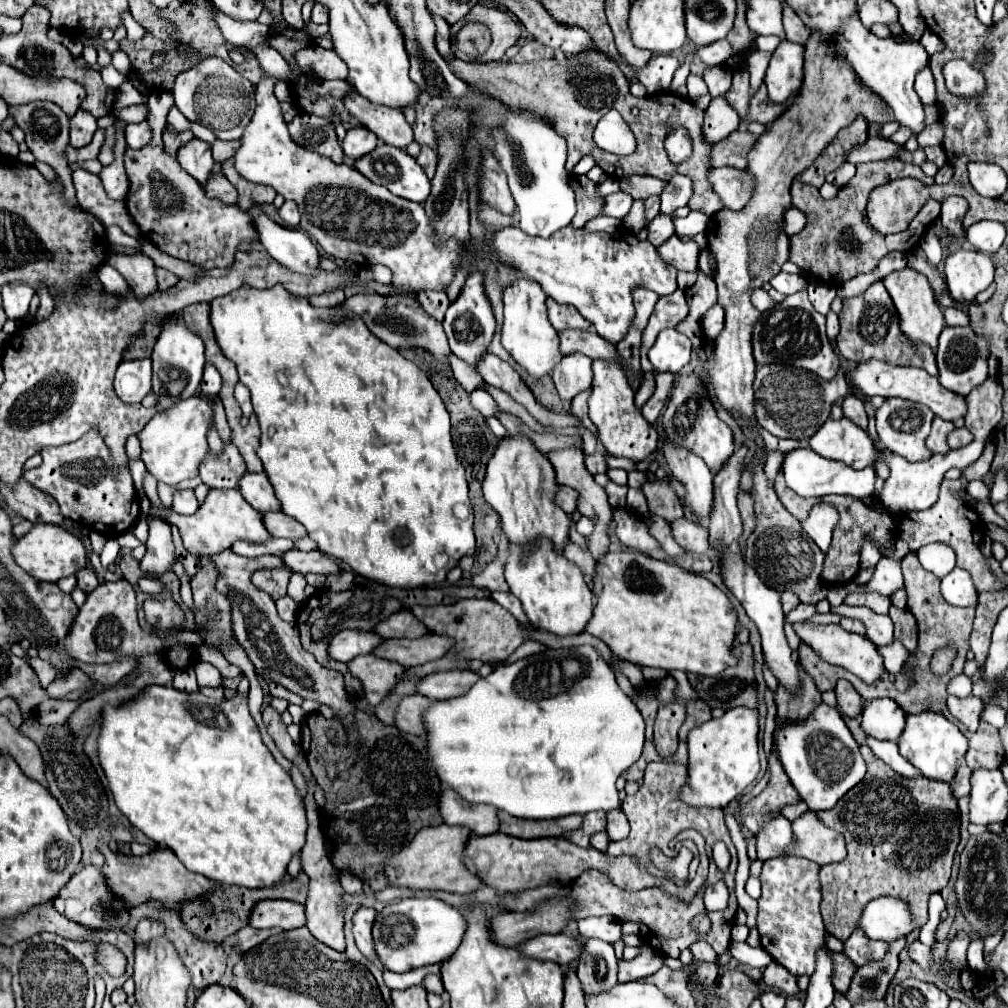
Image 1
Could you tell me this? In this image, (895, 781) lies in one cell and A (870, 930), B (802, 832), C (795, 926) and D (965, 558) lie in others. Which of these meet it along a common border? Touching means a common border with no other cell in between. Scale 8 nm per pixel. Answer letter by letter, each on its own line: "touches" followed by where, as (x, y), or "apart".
A: touches (888, 896)
B: touches (840, 833)
C: touches (820, 902)
D: apart

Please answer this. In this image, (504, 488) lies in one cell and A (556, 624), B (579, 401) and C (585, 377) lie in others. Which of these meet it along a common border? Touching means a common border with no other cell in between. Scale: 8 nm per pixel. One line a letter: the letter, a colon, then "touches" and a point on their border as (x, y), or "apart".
A: touches (535, 543)
B: apart
C: apart

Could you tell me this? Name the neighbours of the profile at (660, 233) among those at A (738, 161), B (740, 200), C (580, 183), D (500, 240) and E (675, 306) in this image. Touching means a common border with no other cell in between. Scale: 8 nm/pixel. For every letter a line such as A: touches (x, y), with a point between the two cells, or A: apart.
A: apart
B: apart
C: apart
D: touches (651, 243)
E: apart

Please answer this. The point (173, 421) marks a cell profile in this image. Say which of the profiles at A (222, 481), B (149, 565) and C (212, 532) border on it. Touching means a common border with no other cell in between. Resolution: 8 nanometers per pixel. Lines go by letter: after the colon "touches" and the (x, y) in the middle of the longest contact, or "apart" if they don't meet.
A: touches (200, 462)
B: apart
C: touches (153, 477)

